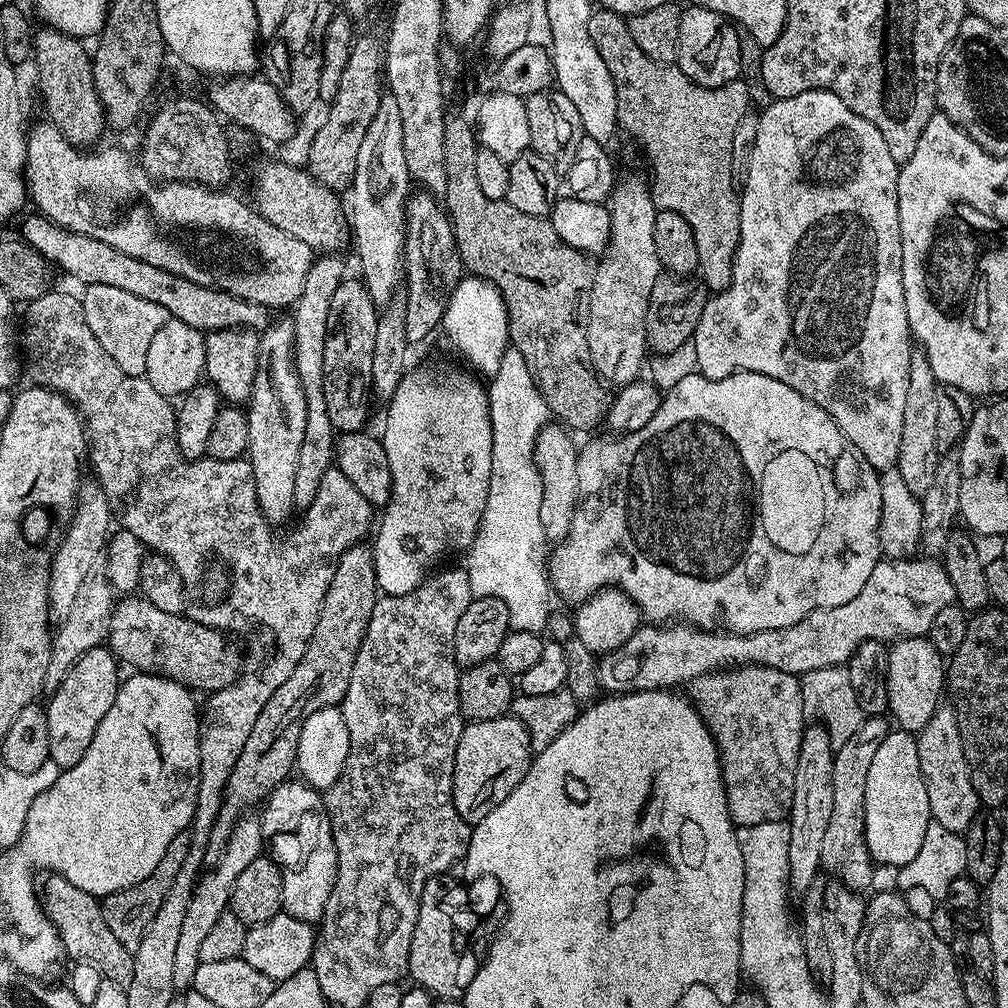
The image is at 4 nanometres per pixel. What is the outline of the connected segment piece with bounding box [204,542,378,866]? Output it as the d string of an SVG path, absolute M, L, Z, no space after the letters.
M367 543L355 544L353 548L347 548L336 564L334 578L330 578L330 586L318 614L318 626L314 626L306 654L302 654L294 666L294 674L281 680L270 702L262 706L262 714L258 714L258 719L250 729L250 738L246 738L246 746L242 746L242 754L238 754L234 770L230 770L222 806L206 842L205 865L219 862L236 823L249 815L255 804L263 805L269 794L293 775L298 754L298 734L302 734L300 721L314 714L314 710L331 708L343 701L377 599L372 551Z

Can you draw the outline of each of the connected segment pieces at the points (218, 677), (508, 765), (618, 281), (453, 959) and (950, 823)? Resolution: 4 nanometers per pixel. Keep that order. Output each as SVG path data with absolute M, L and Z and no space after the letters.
M136 594L121 599L112 611L110 647L117 661L128 663L132 670L164 676L189 690L201 688L204 694L230 686L242 675L240 652L224 636L219 628L200 624L186 614L168 614Z
M511 714L489 720L465 723L462 738L458 738L458 754L454 754L454 790L452 801L469 826L474 826L498 806L522 782L532 764L530 734L526 726Z
M636 176L617 179L612 190L610 203L607 205L610 214L610 242L608 249L599 257L595 265L596 273L590 281L588 289L588 359L590 368L605 385L623 386L631 384L641 375L640 367L644 364L644 352L648 348L646 342L646 306L650 302L650 290L654 290L654 282L662 274L658 250L654 250L654 218L658 211L652 201L652 190Z
M433 878L426 882L420 899L419 918L411 936L410 958L407 975L419 987L432 993L441 1000L460 1000L464 995L462 986L458 986L458 962L461 953L456 950L456 928L452 925L452 912L444 905L448 888L443 879Z
M941 703L934 718L930 718L930 722L926 722L926 726L915 737L915 742L933 821L940 823L946 830L959 834L967 832L970 822L974 822L974 818L980 815L982 805L970 782L970 770L962 750L962 734L958 730L958 718L951 703Z

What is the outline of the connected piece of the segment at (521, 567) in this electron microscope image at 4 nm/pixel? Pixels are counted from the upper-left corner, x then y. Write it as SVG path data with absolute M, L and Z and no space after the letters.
M509 346L502 354L498 370L490 377L488 389L488 409L492 427L492 473L490 474L490 494L486 498L486 510L471 548L467 549L466 567L470 578L473 597L489 596L506 602L510 614L509 629L530 630L543 633L548 627L548 618L553 615L553 593L546 571L543 546L546 546L539 511L542 501L542 480L535 468L535 440L545 425L549 423L550 413L542 394L537 390L532 375L526 370L526 358L518 350Z

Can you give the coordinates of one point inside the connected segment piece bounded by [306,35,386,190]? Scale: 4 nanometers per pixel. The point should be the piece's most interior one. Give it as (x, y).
(333, 155)

